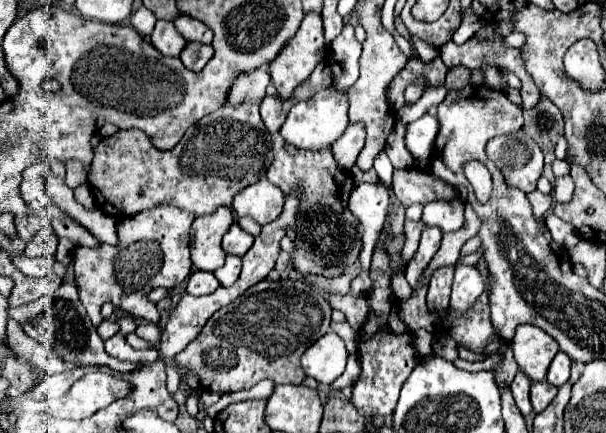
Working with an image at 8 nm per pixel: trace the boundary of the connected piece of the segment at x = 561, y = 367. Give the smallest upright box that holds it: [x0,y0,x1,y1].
[546,352,570,386]

